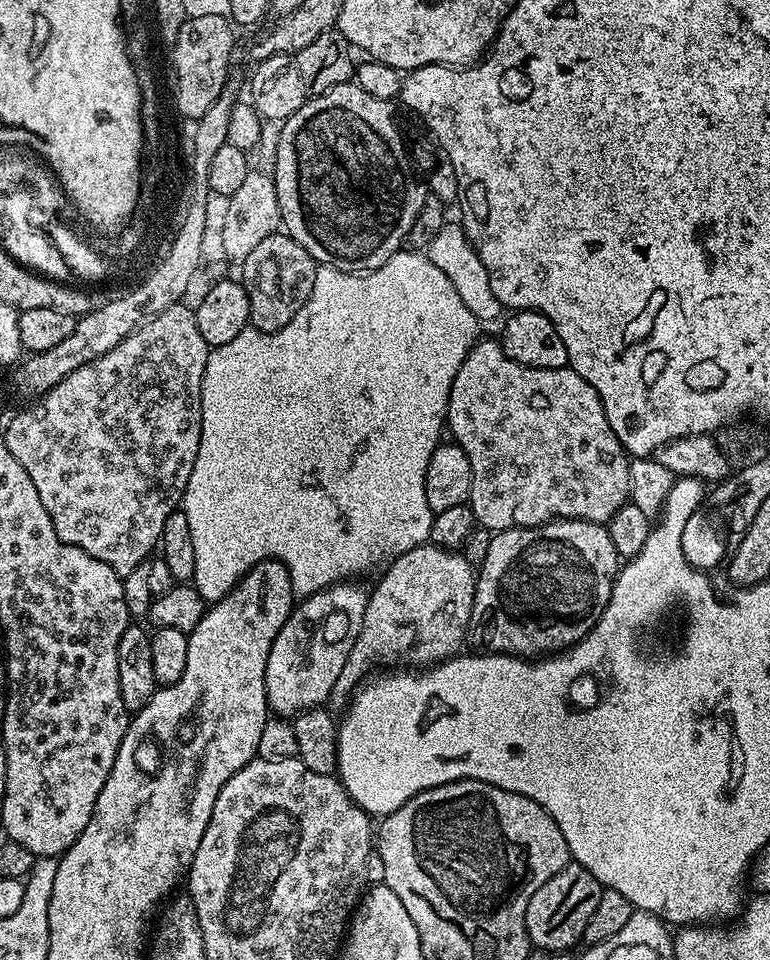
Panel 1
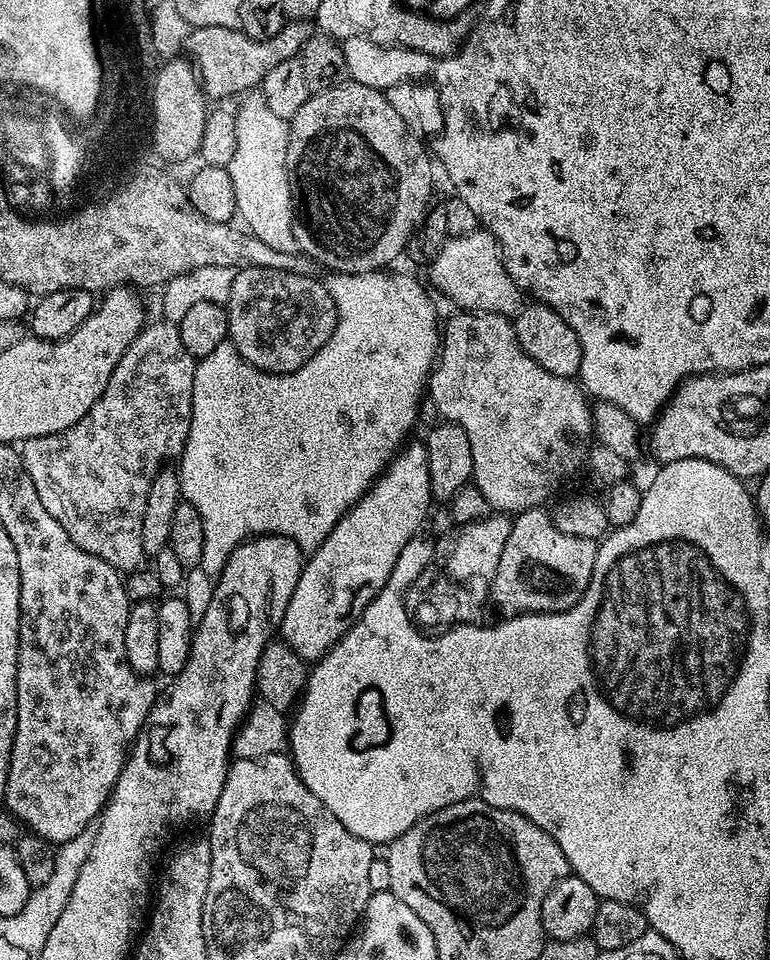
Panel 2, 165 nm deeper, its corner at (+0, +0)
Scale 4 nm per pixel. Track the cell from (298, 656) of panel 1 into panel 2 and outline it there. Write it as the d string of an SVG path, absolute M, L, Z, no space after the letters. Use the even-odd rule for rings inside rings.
M423 443L411 444L392 459L371 490L330 530L326 542L305 559L294 598L290 598L278 629L283 642L305 662L327 656L353 628L366 606L386 586L402 546L413 540L420 523L429 519L434 501L426 450Z

